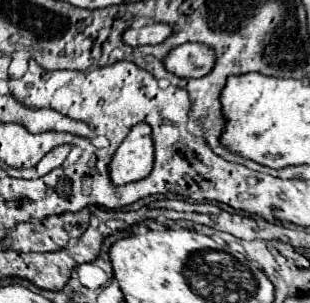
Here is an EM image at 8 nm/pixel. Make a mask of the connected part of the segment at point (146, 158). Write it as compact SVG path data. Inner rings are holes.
M147 123L135 125L125 141L119 145L111 161L111 181L125 185L147 177L153 169L155 147L151 139L151 127Z

